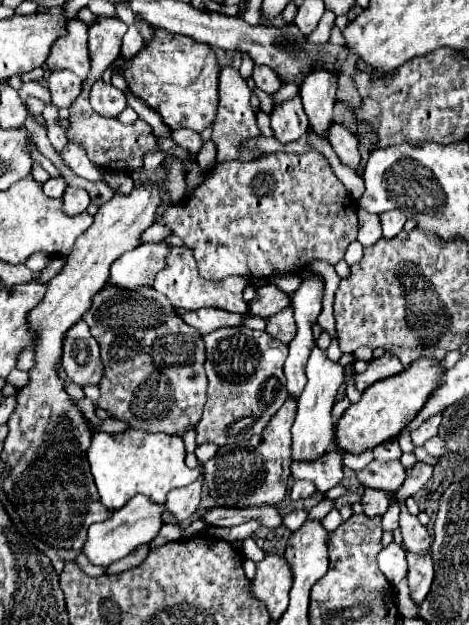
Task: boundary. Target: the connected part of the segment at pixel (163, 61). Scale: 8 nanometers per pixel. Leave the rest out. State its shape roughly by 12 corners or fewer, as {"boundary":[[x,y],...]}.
{"boundary":[[152,27],[128,89],[170,129],[202,133],[218,107],[210,45]]}

